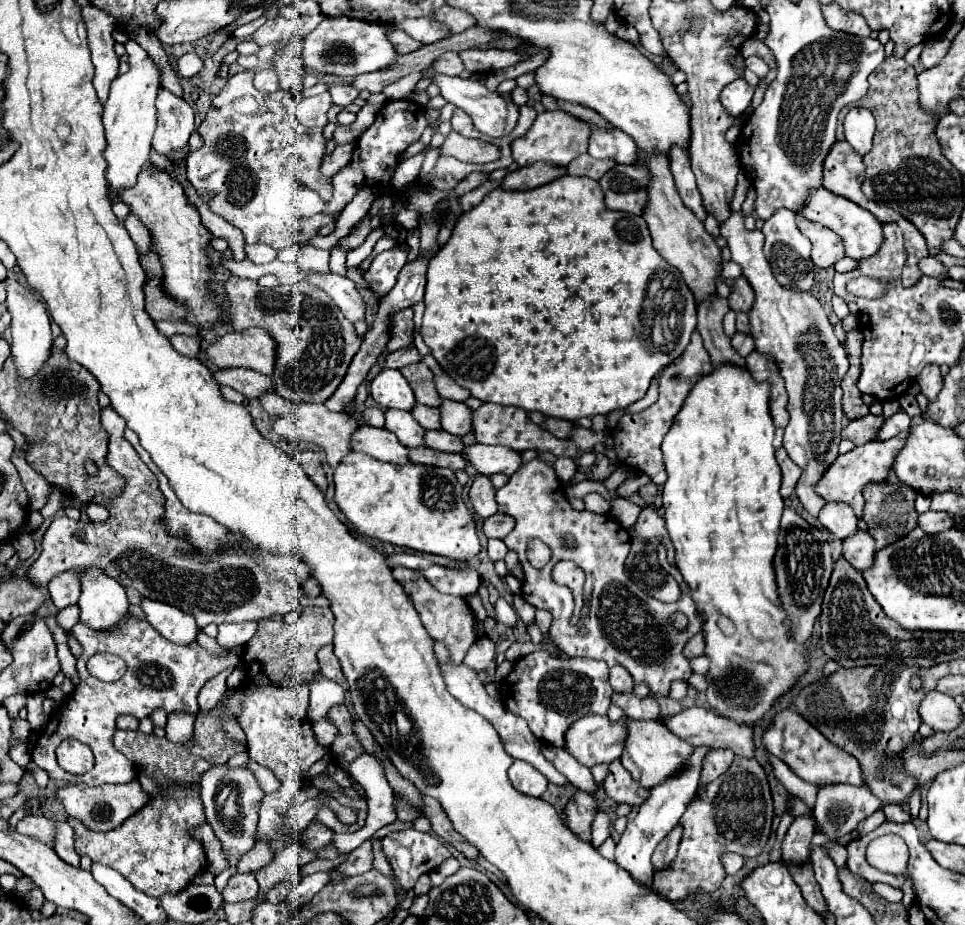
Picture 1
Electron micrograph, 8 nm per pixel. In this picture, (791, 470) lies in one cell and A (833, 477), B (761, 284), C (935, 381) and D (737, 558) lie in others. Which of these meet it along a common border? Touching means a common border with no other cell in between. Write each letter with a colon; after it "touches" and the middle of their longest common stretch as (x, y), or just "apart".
A: apart
B: touches (794, 463)
C: apart
D: touches (781, 474)

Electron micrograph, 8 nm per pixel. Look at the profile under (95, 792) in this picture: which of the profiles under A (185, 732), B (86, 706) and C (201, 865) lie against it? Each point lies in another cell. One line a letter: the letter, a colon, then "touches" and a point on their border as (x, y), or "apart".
A: apart
B: touches (101, 783)
C: touches (109, 829)

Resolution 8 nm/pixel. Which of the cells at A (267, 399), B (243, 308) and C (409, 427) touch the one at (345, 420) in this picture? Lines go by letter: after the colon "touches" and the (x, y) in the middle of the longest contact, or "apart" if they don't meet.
A: touches (287, 413)
B: touches (309, 399)
C: apart

